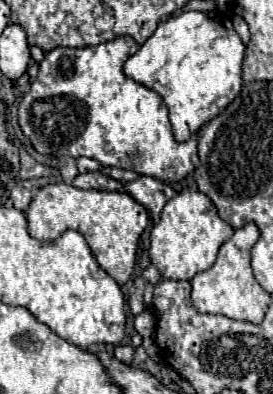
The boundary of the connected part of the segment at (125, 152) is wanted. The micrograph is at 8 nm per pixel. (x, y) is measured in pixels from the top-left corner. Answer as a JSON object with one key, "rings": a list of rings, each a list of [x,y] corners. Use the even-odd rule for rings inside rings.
{"rings":[[[117,36],[99,46],[55,48],[45,54],[45,60],[39,64],[39,74],[31,86],[31,92],[25,94],[19,104],[19,124],[23,128],[23,134],[31,140],[33,148],[41,154],[51,154],[55,158],[87,156],[97,160],[101,166],[133,170],[137,174],[157,178],[165,184],[185,180],[187,174],[191,174],[199,166],[199,132],[185,142],[177,142],[163,98],[151,88],[145,88],[143,84],[123,74],[125,60],[137,50],[139,44],[131,36]]]}

